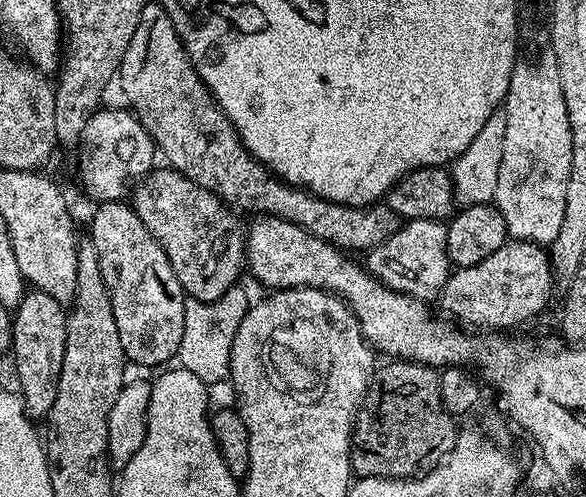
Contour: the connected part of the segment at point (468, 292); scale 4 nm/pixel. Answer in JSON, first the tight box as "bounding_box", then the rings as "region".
{"bounding_box":[439,240,555,330],"region":[[[509,240],[475,266],[456,269],[441,291],[439,305],[441,304],[448,317],[462,325],[467,324],[466,327],[475,326],[477,328],[474,329],[477,330],[511,330],[514,329],[511,327],[529,321],[544,310],[551,296],[553,284],[555,285],[555,277],[551,271],[551,258],[546,249],[538,244]]]}

